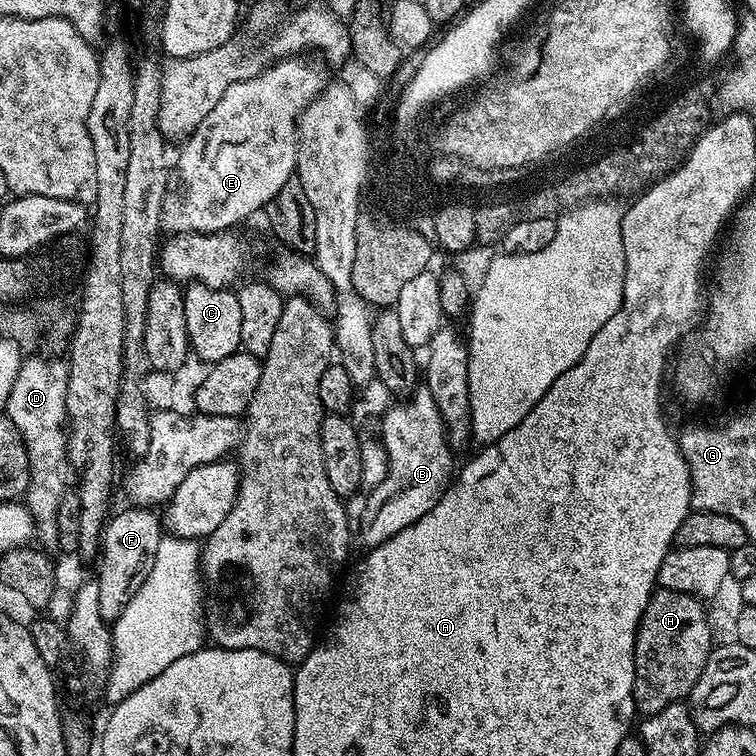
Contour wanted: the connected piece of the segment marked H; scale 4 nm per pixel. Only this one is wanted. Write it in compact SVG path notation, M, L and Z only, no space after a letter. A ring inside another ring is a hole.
M657 587L646 602L646 610L636 631L632 697L637 713L641 717L653 716L658 710L666 710L666 706L688 698L713 647L705 601L678 590Z

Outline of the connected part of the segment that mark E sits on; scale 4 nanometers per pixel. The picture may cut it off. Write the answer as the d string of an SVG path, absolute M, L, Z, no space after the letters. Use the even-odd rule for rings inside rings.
M304 58L277 60L269 63L254 78L239 80L230 85L222 94L218 106L214 106L214 110L210 110L210 114L206 114L206 118L197 126L195 132L183 141L184 149L179 149L174 165L174 175L172 181L168 183L168 193L162 202L162 218L160 222L163 231L168 234L177 232L223 232L240 226L236 224L242 223L247 216L254 215L259 208L260 211L267 209L270 198L274 198L274 194L278 194L278 190L282 190L282 186L286 186L286 182L296 171L297 120L303 114L304 108L317 97L321 88L319 70L314 65L307 64Z

